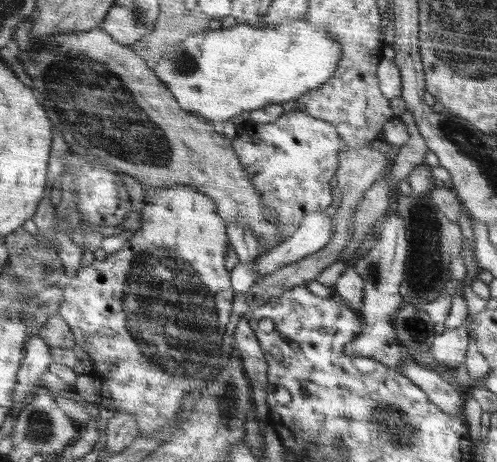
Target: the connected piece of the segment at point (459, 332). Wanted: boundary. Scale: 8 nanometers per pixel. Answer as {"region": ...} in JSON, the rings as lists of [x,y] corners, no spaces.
{"region":[[[464,323],[460,328],[444,329],[444,334],[439,334],[434,340],[434,348],[430,348],[430,354],[438,362],[458,367],[464,363],[468,338]]]}

